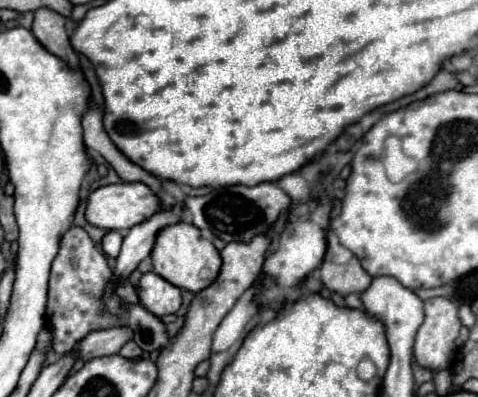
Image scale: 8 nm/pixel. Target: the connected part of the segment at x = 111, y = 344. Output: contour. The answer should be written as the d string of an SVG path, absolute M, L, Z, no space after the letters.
M128 326L96 330L80 340L76 352L78 358L82 360L92 360L96 356L110 356L110 354L118 354L128 340L132 340L132 330L128 330Z

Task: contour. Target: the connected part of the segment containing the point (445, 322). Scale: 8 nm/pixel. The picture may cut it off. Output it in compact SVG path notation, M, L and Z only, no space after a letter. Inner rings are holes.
M430 298L424 302L426 318L416 332L414 358L416 364L432 372L450 368L460 332L458 304L448 298Z

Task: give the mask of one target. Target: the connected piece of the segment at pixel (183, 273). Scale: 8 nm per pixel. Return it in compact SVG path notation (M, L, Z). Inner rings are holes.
M176 222L176 224L162 228L156 234L156 242L154 242L150 256L152 256L154 272L158 276L162 276L164 280L172 282L174 286L178 286L182 290L190 290L194 294L204 290L206 286L210 286L216 280L220 266L222 266L220 254L214 248L214 244L210 240L202 238L202 234L200 234L200 230L196 230L196 226L186 224L186 222Z

